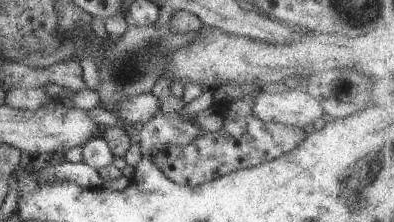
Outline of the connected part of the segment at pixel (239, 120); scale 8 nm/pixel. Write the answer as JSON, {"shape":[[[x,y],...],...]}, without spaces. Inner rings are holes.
{"shape":[[[260,89],[239,100],[214,103],[218,114],[226,118],[224,126],[217,132],[203,132],[191,144],[164,147],[156,154],[158,169],[174,183],[198,187],[226,174],[258,167],[291,152],[307,138],[307,134],[296,126],[265,122],[256,117],[251,107],[253,96],[259,92]]]}

